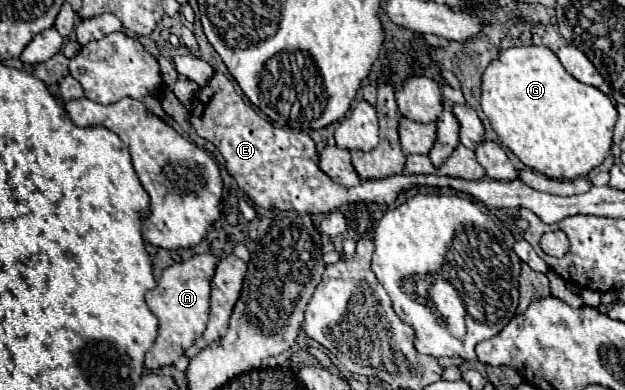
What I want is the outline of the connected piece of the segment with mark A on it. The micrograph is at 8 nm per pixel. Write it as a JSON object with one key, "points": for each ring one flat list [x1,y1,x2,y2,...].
{"points":[[205,252,197,254,187,262,169,266,157,282,157,288,149,290,145,300,151,312,159,318,159,336,153,348,145,356,145,366,149,370,159,370,163,366,173,366,175,360,193,346,197,336,205,332,209,320,209,294,211,294,211,278,219,258]]}

